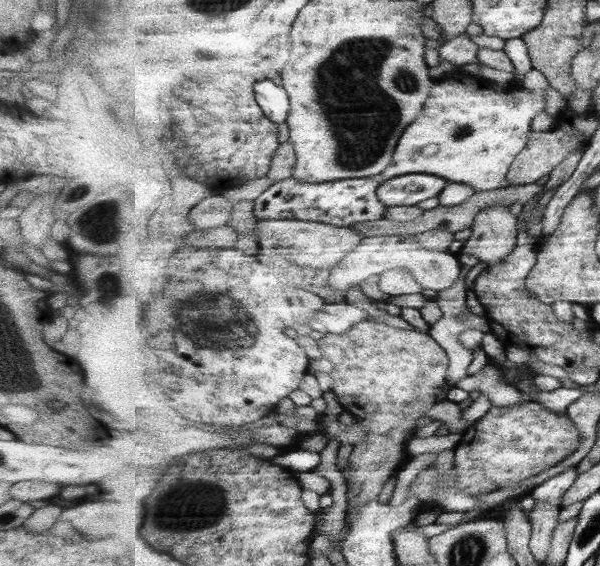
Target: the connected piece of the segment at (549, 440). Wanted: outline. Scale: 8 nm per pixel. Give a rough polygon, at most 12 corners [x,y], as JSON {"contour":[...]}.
{"contour":[[493,406],[456,447],[456,485],[489,495],[579,449],[569,414]]}

